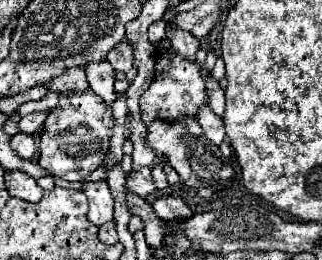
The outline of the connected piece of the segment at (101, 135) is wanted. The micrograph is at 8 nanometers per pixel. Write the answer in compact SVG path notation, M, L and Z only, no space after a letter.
M91 89L83 93L59 95L59 103L49 111L47 127L41 133L39 165L43 165L43 169L47 169L55 177L83 183L103 163L109 149L111 127L111 109Z

